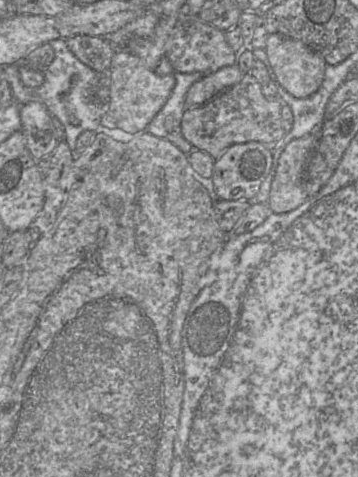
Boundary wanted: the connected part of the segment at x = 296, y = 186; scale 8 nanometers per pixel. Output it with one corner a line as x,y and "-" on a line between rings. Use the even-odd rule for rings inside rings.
319,128
291,141
282,152
271,184
267,205
272,213
292,211
307,199
305,171
319,140

